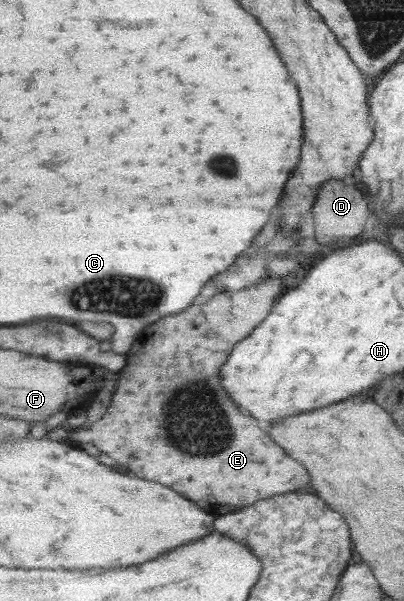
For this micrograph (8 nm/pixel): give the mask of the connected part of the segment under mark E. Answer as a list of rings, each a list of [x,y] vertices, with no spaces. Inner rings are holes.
[[[270,274],[258,284],[232,294],[216,294],[208,304],[162,318],[140,332],[134,350],[127,355],[130,358],[121,361],[124,364],[128,360],[128,366],[119,368],[122,378],[108,414],[92,424],[90,430],[72,432],[71,439],[78,444],[92,444],[118,464],[140,472],[136,476],[160,480],[160,484],[180,490],[180,494],[214,516],[238,512],[262,498],[308,486],[310,474],[306,468],[288,456],[258,426],[256,418],[242,414],[220,384],[220,366],[226,364],[234,346],[268,318],[282,290],[286,290],[279,275]],[[116,408],[120,408],[120,420]],[[210,448],[216,450],[210,452]],[[212,504],[218,508],[208,510]]]

